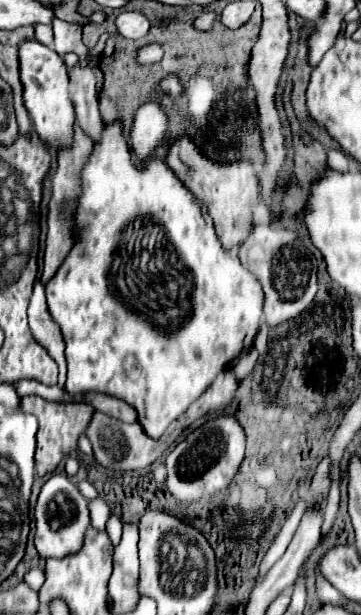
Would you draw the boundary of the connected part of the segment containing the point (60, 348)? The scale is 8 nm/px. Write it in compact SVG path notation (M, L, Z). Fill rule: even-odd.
M36 283L30 307L28 307L28 321L32 335L40 345L48 349L48 355L58 363L58 387L64 387L67 378L67 362L64 357L64 337L60 333L60 327L56 321L52 321L52 315L48 313L46 305L46 293L44 293L44 283Z

